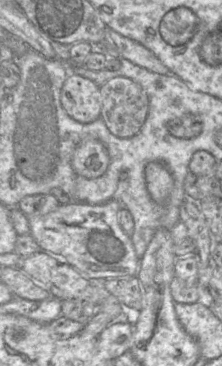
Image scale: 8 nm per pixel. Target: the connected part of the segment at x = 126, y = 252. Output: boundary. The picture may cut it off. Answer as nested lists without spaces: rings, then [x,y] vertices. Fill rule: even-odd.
[[[112,198],[102,204],[73,201],[60,204],[45,214],[29,214],[30,235],[41,250],[62,259],[92,282],[108,278],[137,276],[140,259],[131,238],[118,221],[121,202]]]

